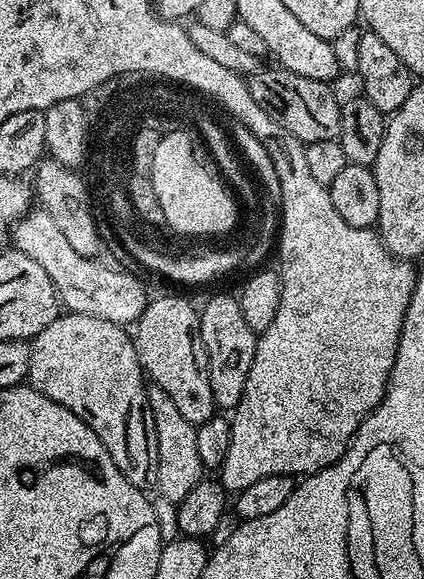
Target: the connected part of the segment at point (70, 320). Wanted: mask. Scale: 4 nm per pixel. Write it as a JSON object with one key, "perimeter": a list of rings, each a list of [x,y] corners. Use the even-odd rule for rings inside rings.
{"perimeter":[[[71,311],[58,314],[57,319],[47,325],[47,329],[34,335],[31,340],[27,383],[82,419],[93,430],[95,437],[103,441],[103,449],[111,453],[111,461],[119,465],[119,473],[123,473],[131,485],[149,489],[156,484],[157,442],[149,408],[147,376],[137,359],[137,346],[122,324],[112,323],[103,317],[91,317],[87,313]]]}

